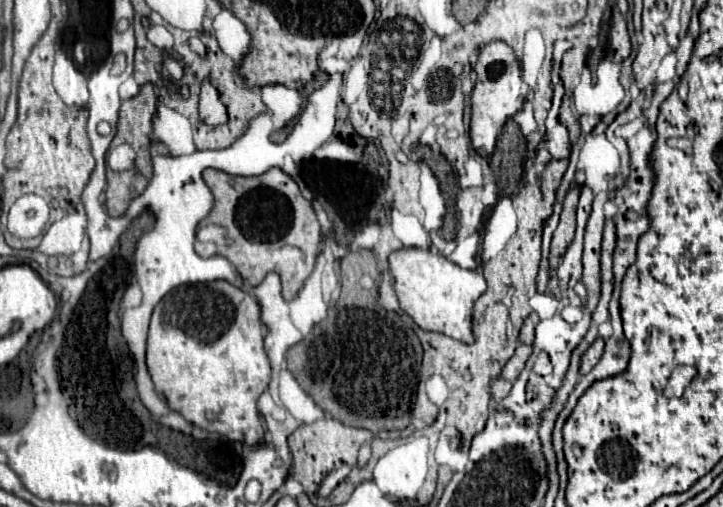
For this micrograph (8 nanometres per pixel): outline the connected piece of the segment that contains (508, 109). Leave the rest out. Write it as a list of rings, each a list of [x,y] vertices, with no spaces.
[[[491,42],[479,52],[479,60],[475,66],[479,82],[471,94],[471,140],[475,150],[483,150],[485,154],[493,154],[495,142],[501,134],[501,128],[509,118],[523,110],[525,98],[529,94],[529,86],[523,80],[521,64],[511,46],[505,42]]]

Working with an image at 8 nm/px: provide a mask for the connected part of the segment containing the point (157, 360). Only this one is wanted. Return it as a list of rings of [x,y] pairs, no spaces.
[[[227,280],[191,284],[173,290],[153,312],[147,340],[147,366],[155,390],[167,398],[171,410],[179,412],[193,426],[223,434],[229,440],[245,440],[247,446],[263,444],[265,430],[255,402],[269,386],[271,364],[263,348],[261,306],[255,296],[235,288]]]

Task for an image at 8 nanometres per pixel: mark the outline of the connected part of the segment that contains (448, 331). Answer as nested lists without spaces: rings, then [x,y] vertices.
[[[401,248],[389,256],[389,264],[395,278],[399,304],[419,328],[445,334],[465,344],[475,342],[473,306],[487,290],[487,282],[481,272],[465,270],[445,256],[421,248]]]

